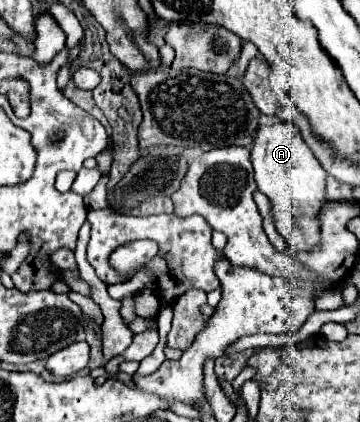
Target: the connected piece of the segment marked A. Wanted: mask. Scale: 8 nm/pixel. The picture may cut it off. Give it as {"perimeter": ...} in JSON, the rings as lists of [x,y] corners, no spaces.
{"perimeter":[[[261,124],[255,138],[253,138],[253,150],[251,150],[251,162],[255,168],[255,182],[257,188],[271,200],[271,216],[275,222],[277,232],[287,242],[287,254],[293,256],[293,250],[313,250],[313,246],[319,242],[319,206],[325,204],[325,170],[309,150],[309,146],[303,142],[301,132],[293,124]]]}

